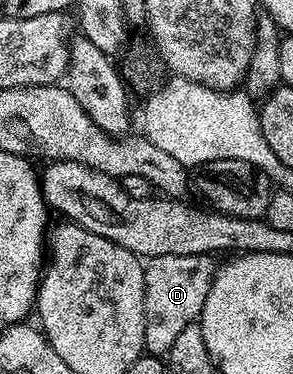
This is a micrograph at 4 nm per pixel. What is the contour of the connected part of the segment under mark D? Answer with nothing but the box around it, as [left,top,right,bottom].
[144,254,218,357]

